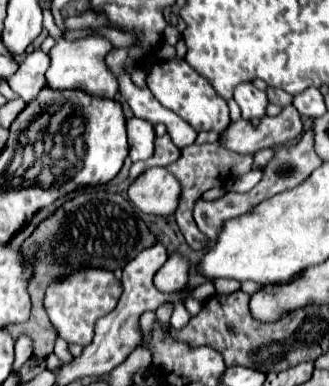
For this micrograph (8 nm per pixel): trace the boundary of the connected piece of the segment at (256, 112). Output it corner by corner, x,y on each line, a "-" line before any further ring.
251,82
241,84
235,90
235,100
241,106
241,114
245,120
261,120
267,112
267,94
257,90

